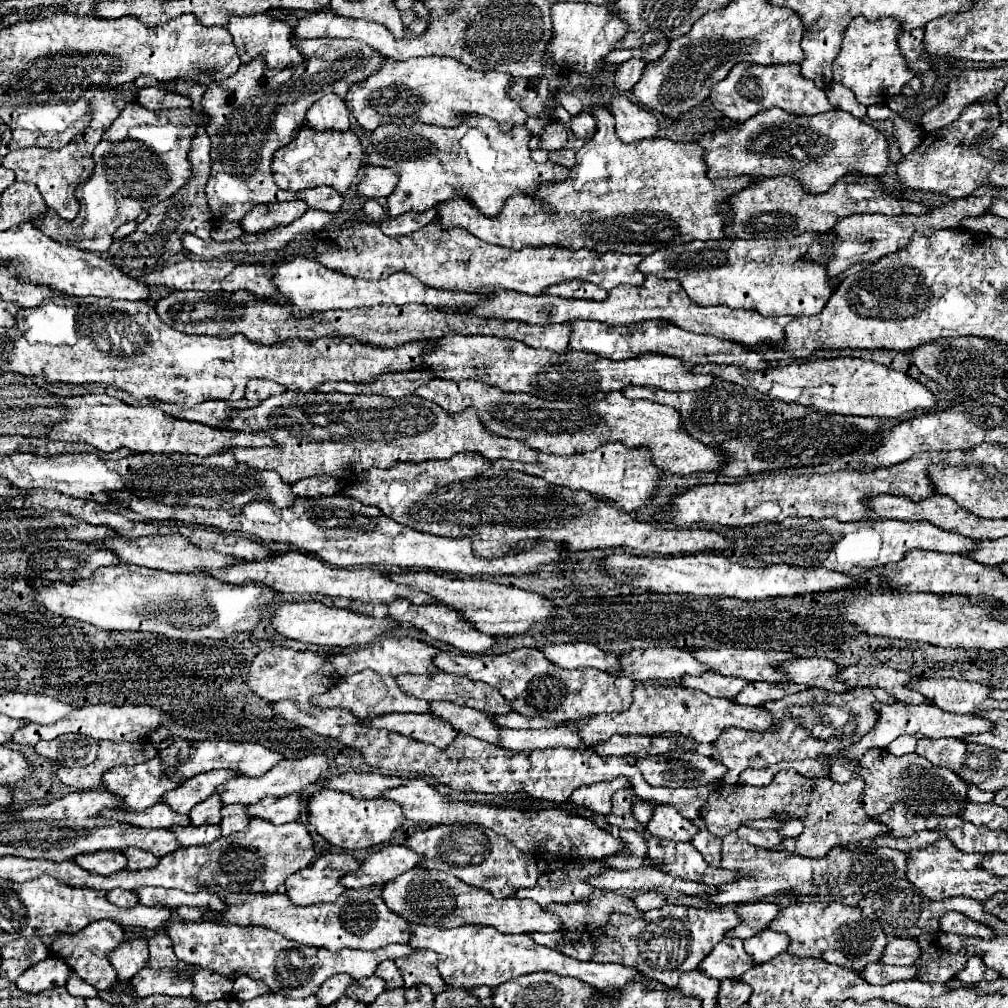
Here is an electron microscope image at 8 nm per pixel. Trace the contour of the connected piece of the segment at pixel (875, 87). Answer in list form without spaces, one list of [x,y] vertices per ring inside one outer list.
[[[863,16],[853,18],[843,32],[843,42],[839,56],[833,62],[833,82],[839,82],[853,90],[855,98],[863,106],[871,104],[887,104],[901,88],[915,76],[907,68],[907,60],[901,56],[897,46],[897,36],[901,34],[899,22],[895,18],[881,18],[881,20],[867,20]]]

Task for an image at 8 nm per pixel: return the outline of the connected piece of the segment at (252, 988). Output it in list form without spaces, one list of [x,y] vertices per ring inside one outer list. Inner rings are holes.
[[[239,976],[235,980],[235,986],[233,986],[233,994],[241,1000],[251,1000],[251,998],[257,998],[261,994],[261,986],[263,982],[259,980],[253,980],[253,978],[247,978],[247,976]]]

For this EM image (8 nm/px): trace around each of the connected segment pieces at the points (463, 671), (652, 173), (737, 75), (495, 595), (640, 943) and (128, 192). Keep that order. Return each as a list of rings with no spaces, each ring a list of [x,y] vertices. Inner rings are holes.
[[[519,648],[507,654],[497,654],[497,656],[461,656],[461,654],[453,654],[453,652],[439,652],[437,658],[433,660],[435,666],[443,672],[455,672],[461,676],[467,676],[471,680],[481,680],[487,682],[489,686],[497,688],[511,704],[511,708],[523,716],[541,716],[541,718],[549,718],[549,720],[575,720],[575,718],[585,718],[585,716],[593,716],[593,714],[603,714],[603,712],[623,712],[631,706],[633,702],[633,686],[635,682],[631,678],[625,676],[611,676],[607,672],[599,672],[599,670],[563,670],[559,666],[555,666],[553,662],[547,662],[547,658],[543,656],[541,650],[535,648]]]
[[[605,106],[593,108],[597,118],[597,132],[585,146],[577,152],[577,164],[569,168],[569,174],[561,182],[545,182],[537,188],[535,194],[513,194],[503,210],[495,218],[487,218],[481,210],[475,210],[467,198],[453,198],[441,202],[439,206],[425,210],[423,214],[401,214],[397,218],[385,218],[379,222],[383,234],[397,238],[413,234],[415,230],[439,220],[443,228],[461,226],[469,230],[483,242],[505,246],[505,248],[525,248],[525,246],[555,246],[567,250],[595,250],[595,252],[623,252],[623,254],[641,254],[647,256],[663,246],[677,246],[691,240],[721,240],[721,224],[731,216],[727,208],[727,198],[741,192],[755,178],[739,176],[731,180],[709,180],[705,174],[703,148],[695,142],[671,142],[667,138],[645,138],[633,144],[625,144],[617,138],[613,128],[613,116]]]
[[[751,62],[735,64],[735,68],[727,74],[725,80],[717,82],[709,94],[713,106],[733,122],[745,122],[761,110],[767,108],[783,108],[793,114],[815,116],[831,110],[829,100],[821,88],[817,88],[811,80],[803,78],[797,64],[779,64],[779,66],[759,66]]]
[[[399,570],[399,572],[387,572],[387,576],[397,582],[405,584],[411,588],[417,588],[435,600],[439,600],[445,606],[451,606],[453,610],[459,610],[471,626],[477,630],[483,630],[485,634],[491,636],[505,636],[505,634],[523,634],[531,630],[537,622],[547,620],[553,614],[553,606],[547,598],[541,598],[539,594],[525,592],[521,588],[507,588],[497,582],[487,582],[487,580],[473,580],[473,578],[447,578],[435,572],[427,570]]]
[[[665,904],[659,910],[649,910],[639,918],[627,914],[611,914],[609,920],[591,934],[595,954],[593,962],[619,962],[631,966],[643,976],[659,980],[667,986],[677,986],[683,972],[695,970],[699,962],[709,954],[725,932],[739,924],[739,916],[733,906],[723,908],[685,908]]]
[[[141,104],[125,106],[93,152],[95,170],[87,184],[81,184],[77,192],[81,206],[77,218],[67,222],[47,208],[47,214],[35,222],[35,226],[61,244],[71,244],[89,252],[109,250],[113,234],[121,224],[137,220],[151,206],[171,198],[181,186],[187,184],[187,178],[193,174],[187,158],[193,128],[207,122],[209,116],[205,112],[195,112],[193,108],[151,112]],[[115,142],[143,142],[143,146],[115,146]]]

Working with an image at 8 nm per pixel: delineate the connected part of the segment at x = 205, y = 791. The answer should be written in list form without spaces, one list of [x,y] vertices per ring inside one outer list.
[[[211,770],[207,774],[199,774],[197,778],[191,778],[189,782],[177,786],[175,790],[163,794],[163,800],[167,806],[171,806],[177,814],[189,814],[189,810],[197,804],[203,802],[207,796],[215,792],[215,788],[237,774],[231,770]]]

